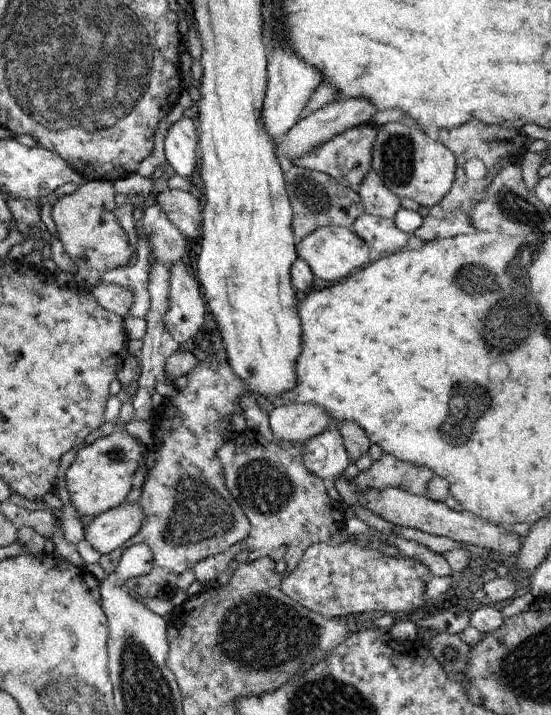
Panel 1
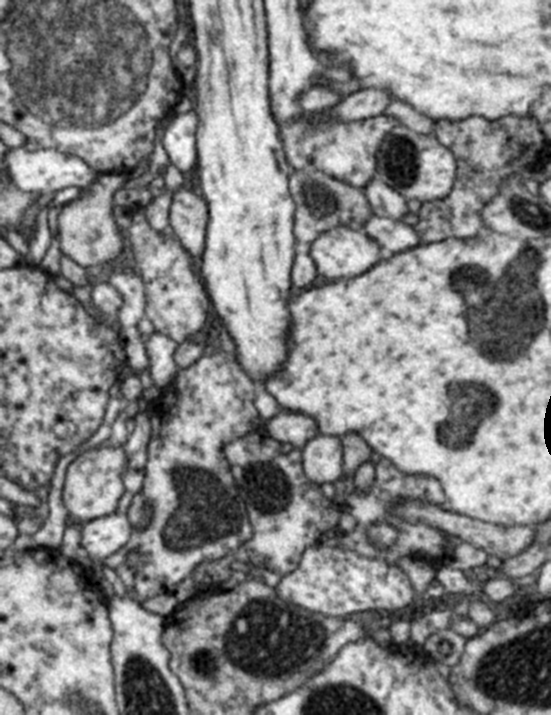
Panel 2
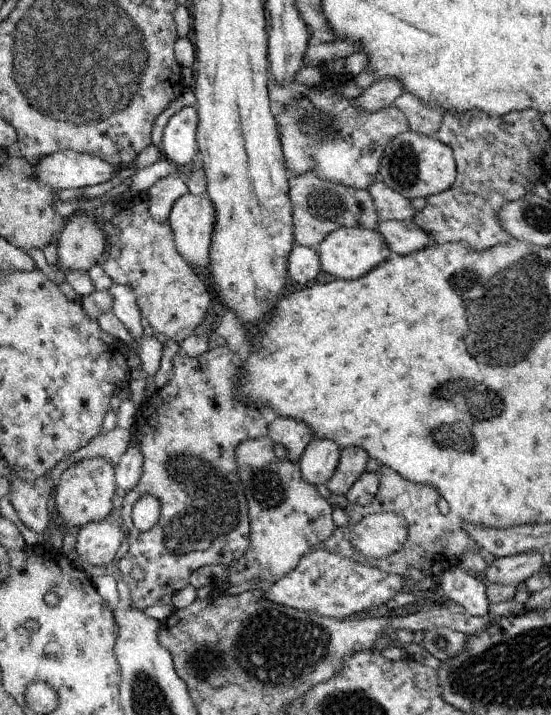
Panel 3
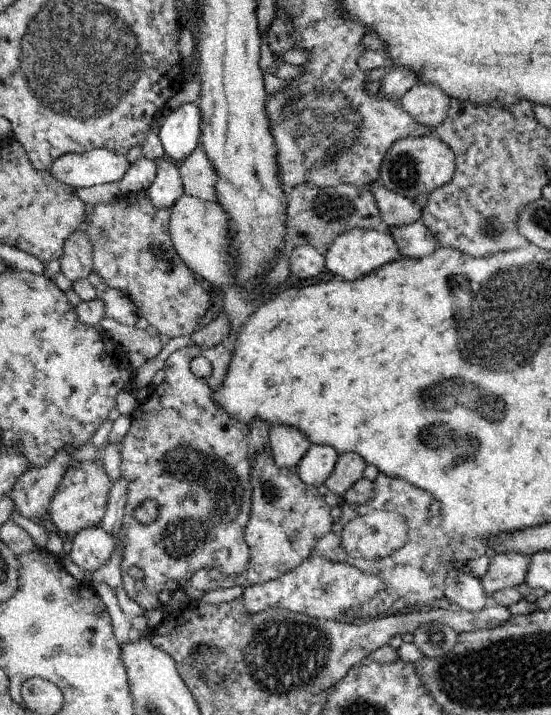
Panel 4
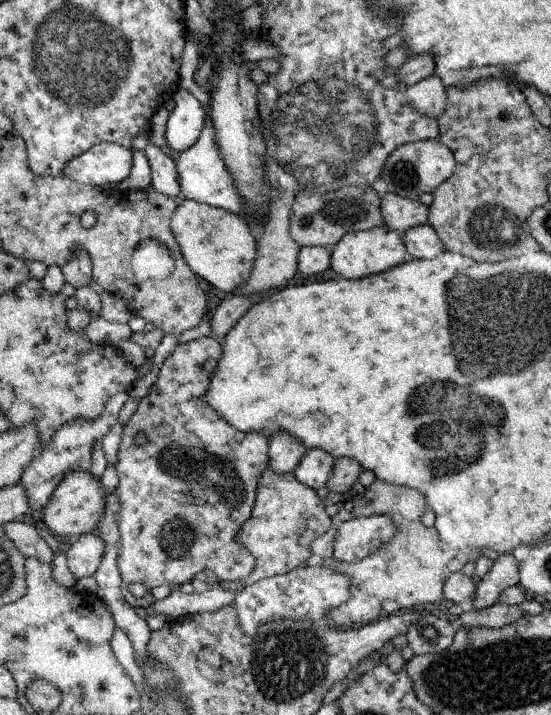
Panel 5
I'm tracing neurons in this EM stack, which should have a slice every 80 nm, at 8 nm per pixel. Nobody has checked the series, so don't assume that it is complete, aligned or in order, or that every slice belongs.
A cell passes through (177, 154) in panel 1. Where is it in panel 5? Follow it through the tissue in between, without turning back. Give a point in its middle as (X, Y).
(185, 124)

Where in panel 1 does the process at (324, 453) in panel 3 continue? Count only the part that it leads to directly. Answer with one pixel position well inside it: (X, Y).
(326, 456)

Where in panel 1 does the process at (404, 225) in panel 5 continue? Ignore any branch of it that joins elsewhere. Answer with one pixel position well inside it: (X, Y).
(378, 199)

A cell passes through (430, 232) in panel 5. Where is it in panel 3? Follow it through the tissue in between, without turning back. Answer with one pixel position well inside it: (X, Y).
(405, 237)

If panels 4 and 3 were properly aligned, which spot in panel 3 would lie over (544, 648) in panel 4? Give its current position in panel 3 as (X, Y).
(544, 648)

